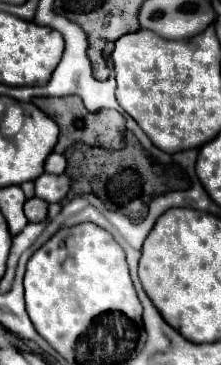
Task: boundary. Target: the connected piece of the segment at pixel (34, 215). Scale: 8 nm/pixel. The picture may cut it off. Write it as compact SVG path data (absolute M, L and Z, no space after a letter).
M32 197L32 199L28 199L24 203L24 213L26 213L26 217L28 217L30 223L40 223L48 215L48 203L42 201L42 199L38 199L38 197Z

